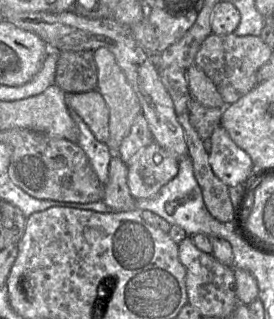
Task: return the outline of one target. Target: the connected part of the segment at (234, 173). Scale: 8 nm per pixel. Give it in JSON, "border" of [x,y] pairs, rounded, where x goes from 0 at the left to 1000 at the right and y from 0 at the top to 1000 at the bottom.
{"border":[[[799,392],[766,426],[763,514],[785,552],[832,586],[891,580],[927,533],[912,489],[869,461]]]}

